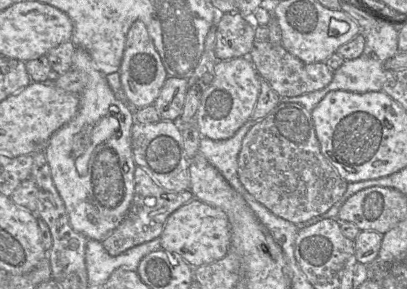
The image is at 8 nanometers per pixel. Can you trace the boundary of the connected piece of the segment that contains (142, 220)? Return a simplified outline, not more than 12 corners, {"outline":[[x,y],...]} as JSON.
{"outline":[[136,165],[131,205],[101,241],[111,256],[159,238],[193,198]]}

